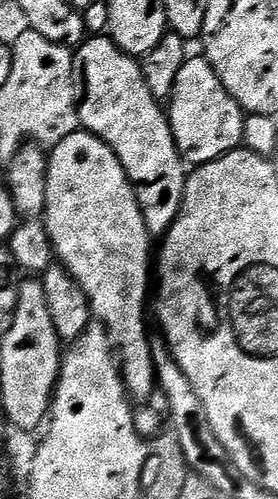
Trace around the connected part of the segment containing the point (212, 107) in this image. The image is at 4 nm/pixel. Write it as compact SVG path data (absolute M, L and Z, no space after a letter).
M203 56L189 57L182 64L182 70L170 90L172 103L167 103L168 123L174 132L174 144L178 144L180 157L189 167L195 168L218 160L231 150L241 149L244 141L245 111L226 92L222 80L218 80L218 72Z

